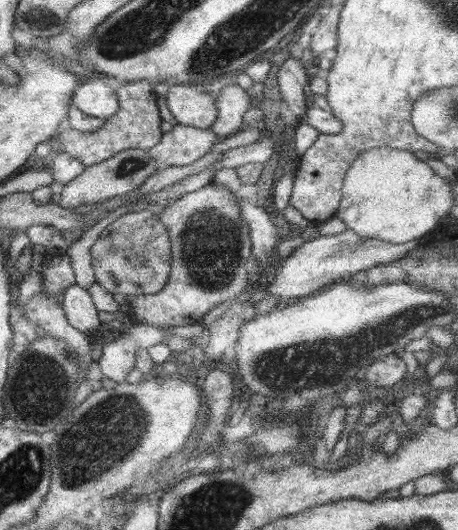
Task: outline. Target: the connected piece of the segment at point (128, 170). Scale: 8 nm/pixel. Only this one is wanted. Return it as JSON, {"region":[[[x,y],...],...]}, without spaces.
{"region":[[[139,148],[124,149],[109,159],[95,165],[85,166],[85,169],[75,179],[64,184],[59,205],[65,209],[74,210],[81,205],[100,204],[117,195],[123,196],[127,192],[139,188],[157,169],[157,161],[149,157],[148,151]]]}

